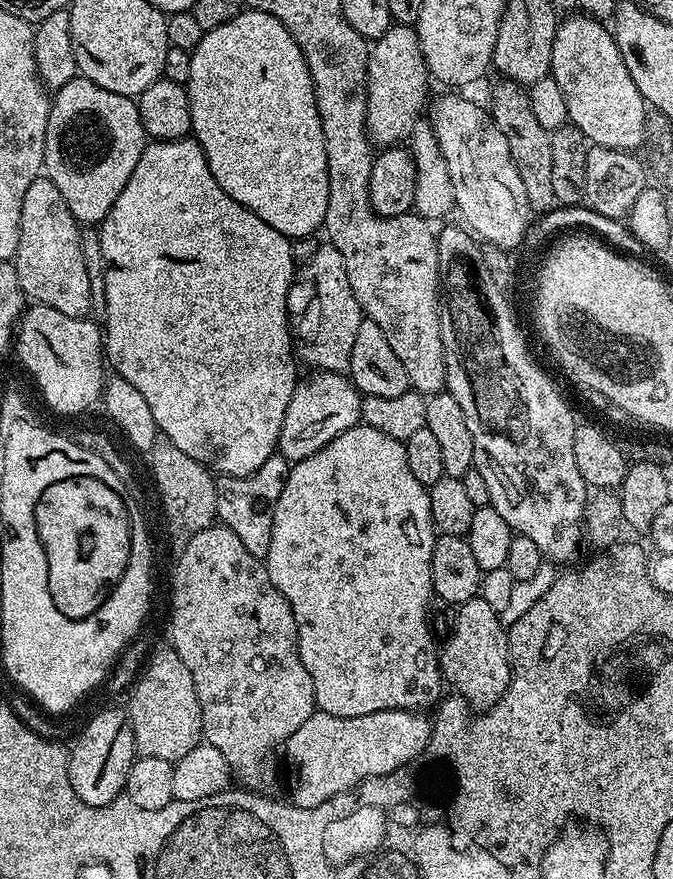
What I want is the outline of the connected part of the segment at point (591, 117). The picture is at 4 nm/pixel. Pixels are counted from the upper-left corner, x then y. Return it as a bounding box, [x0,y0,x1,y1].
[550,14,646,150]

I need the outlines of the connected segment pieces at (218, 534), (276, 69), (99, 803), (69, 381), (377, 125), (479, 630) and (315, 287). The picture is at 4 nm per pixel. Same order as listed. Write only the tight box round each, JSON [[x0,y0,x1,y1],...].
[[170,526,318,780],[186,10,328,238],[67,708,138,808],[14,303,106,411],[364,23,429,146],[438,594,512,710],[288,243,362,373]]

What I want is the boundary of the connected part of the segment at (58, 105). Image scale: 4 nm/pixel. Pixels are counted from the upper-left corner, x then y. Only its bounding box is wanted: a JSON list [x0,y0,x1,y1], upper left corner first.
[43,74,146,226]

